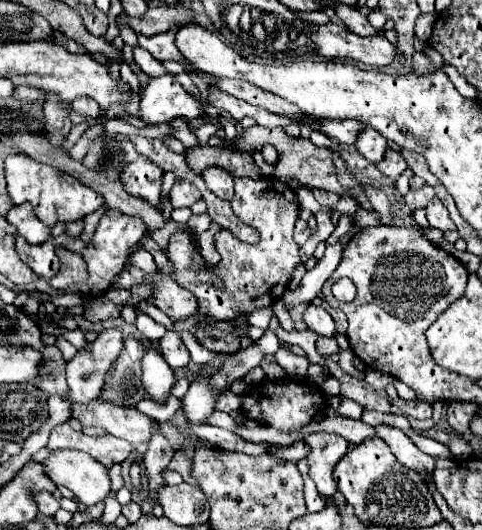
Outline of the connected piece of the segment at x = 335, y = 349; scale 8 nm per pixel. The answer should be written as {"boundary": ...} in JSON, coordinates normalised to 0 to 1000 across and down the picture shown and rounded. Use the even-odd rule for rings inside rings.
{"boundary":[[[662,636],[654,651],[658,651],[658,662],[662,662],[666,670],[691,670],[691,666],[703,666],[703,651],[699,651],[699,643],[687,640],[687,636]]]}

